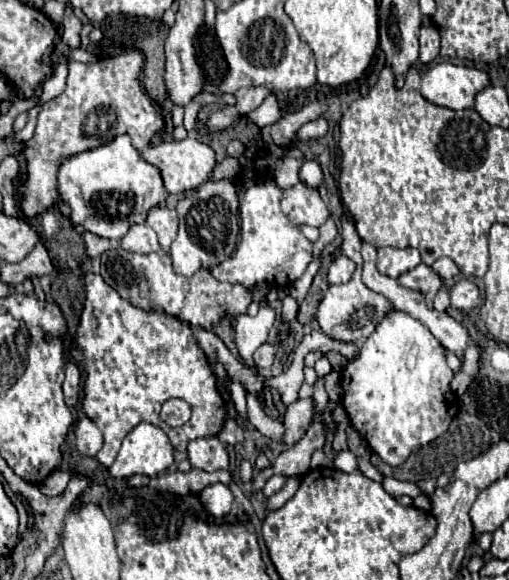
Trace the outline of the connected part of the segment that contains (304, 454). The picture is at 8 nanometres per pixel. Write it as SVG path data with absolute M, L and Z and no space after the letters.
M311 422L307 434L289 450L281 452L277 462L269 468L269 470L261 470L259 476L253 480L253 488L259 490L263 488L267 474L287 474L287 476L303 476L309 470L309 462L311 462L311 454L317 448L323 448L325 444L325 434L329 432L329 428L323 422Z

